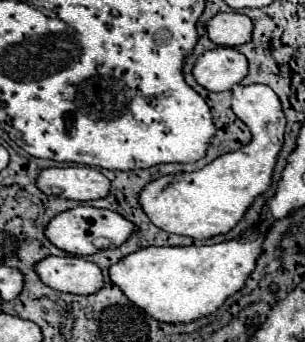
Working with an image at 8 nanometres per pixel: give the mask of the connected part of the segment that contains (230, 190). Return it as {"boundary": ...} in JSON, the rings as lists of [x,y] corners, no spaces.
{"boundary":[[[236,85],[232,89],[232,111],[250,127],[252,141],[236,153],[226,153],[224,159],[214,159],[200,171],[160,177],[146,185],[140,193],[140,205],[156,227],[204,241],[228,233],[244,217],[252,201],[270,189],[286,127],[278,95],[268,85]]]}

